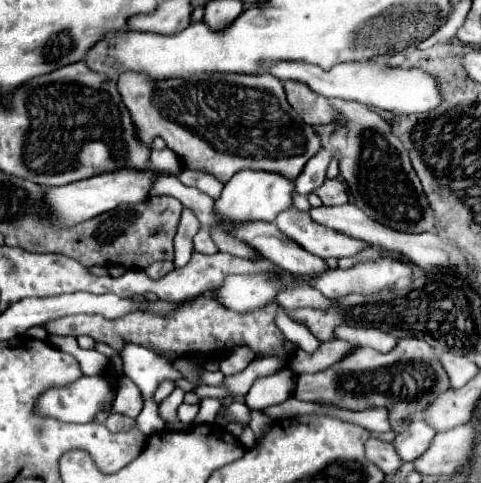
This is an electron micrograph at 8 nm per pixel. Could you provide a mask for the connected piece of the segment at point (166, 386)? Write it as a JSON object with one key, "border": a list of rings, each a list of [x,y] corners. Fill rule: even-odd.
{"border":[[[162,381],[160,385],[158,385],[158,389],[156,389],[156,393],[154,393],[154,401],[156,403],[160,403],[164,397],[168,397],[172,391],[174,391],[174,387],[176,387],[176,383],[174,381]]]}

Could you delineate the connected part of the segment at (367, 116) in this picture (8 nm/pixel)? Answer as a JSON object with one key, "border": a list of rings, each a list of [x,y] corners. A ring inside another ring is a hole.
{"border":[[[284,81],[284,91],[288,103],[306,123],[334,123],[338,127],[330,135],[330,145],[340,153],[340,175],[348,183],[356,207],[370,219],[398,231],[422,233],[434,229],[434,213],[426,207],[426,195],[410,165],[408,151],[400,139],[392,135],[390,123],[386,123],[380,113],[354,101],[320,97],[302,81]]]}

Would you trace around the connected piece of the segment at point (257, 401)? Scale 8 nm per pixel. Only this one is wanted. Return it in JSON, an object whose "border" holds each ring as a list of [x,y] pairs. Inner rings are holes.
{"border":[[[282,369],[274,375],[256,379],[252,389],[244,397],[244,401],[250,409],[260,409],[262,411],[266,407],[284,403],[294,393],[294,387],[296,387],[294,373],[290,369]]]}

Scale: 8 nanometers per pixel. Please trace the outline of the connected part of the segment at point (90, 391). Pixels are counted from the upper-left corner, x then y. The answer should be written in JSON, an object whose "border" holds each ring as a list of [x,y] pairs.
{"border":[[[100,375],[94,377],[80,377],[74,383],[66,385],[66,387],[52,387],[46,389],[34,403],[34,413],[38,417],[48,417],[48,419],[56,419],[62,423],[90,423],[92,417],[102,409],[104,401],[114,401],[116,397],[116,389],[112,387],[112,383]]]}

